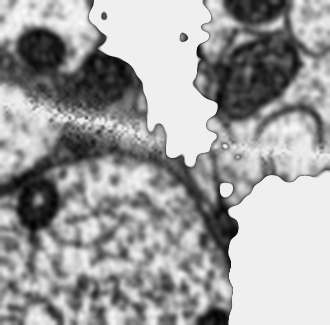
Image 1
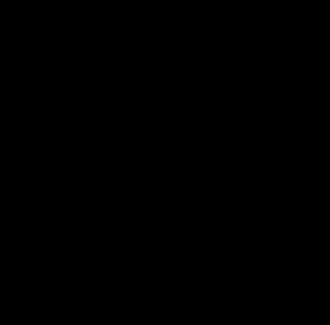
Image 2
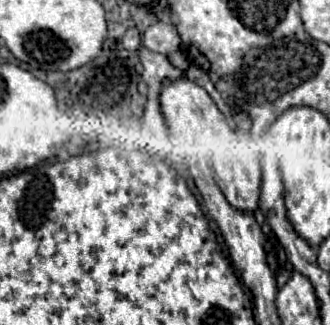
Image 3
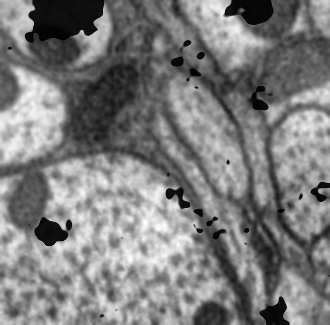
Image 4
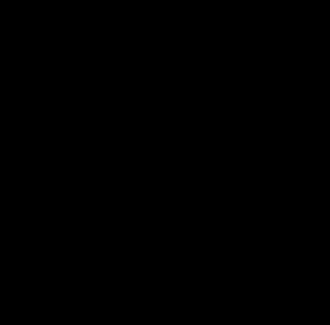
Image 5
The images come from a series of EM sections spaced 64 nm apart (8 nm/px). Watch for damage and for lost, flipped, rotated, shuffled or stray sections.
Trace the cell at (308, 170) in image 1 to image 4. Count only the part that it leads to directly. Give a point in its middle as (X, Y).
(309, 156)

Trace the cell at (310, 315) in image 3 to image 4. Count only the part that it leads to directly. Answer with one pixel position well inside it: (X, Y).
(296, 302)

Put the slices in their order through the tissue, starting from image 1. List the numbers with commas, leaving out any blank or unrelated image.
1, 3, 4

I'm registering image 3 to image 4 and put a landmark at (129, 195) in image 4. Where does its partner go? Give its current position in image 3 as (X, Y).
(136, 195)

